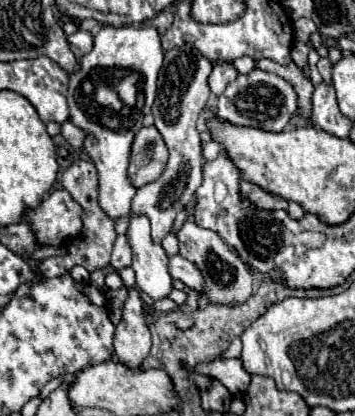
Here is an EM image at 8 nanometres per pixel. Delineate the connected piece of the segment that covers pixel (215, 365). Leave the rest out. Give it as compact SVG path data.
M239 358L216 359L203 365L197 365L197 373L205 373L221 381L231 395L243 395L249 389L251 375L245 371Z

